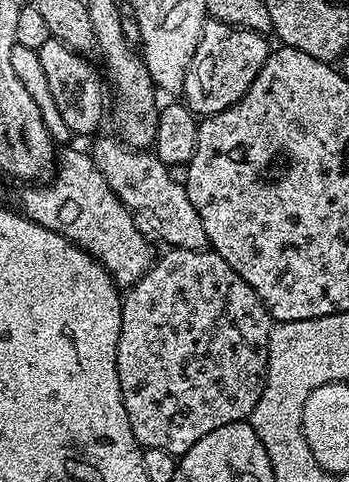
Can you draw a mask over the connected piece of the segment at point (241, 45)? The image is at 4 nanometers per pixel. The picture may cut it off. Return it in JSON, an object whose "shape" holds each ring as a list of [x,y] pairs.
{"shape":[[[206,22],[195,57],[187,69],[183,88],[185,106],[197,117],[208,117],[239,102],[267,61],[271,44],[265,39],[268,38],[260,31]]]}

